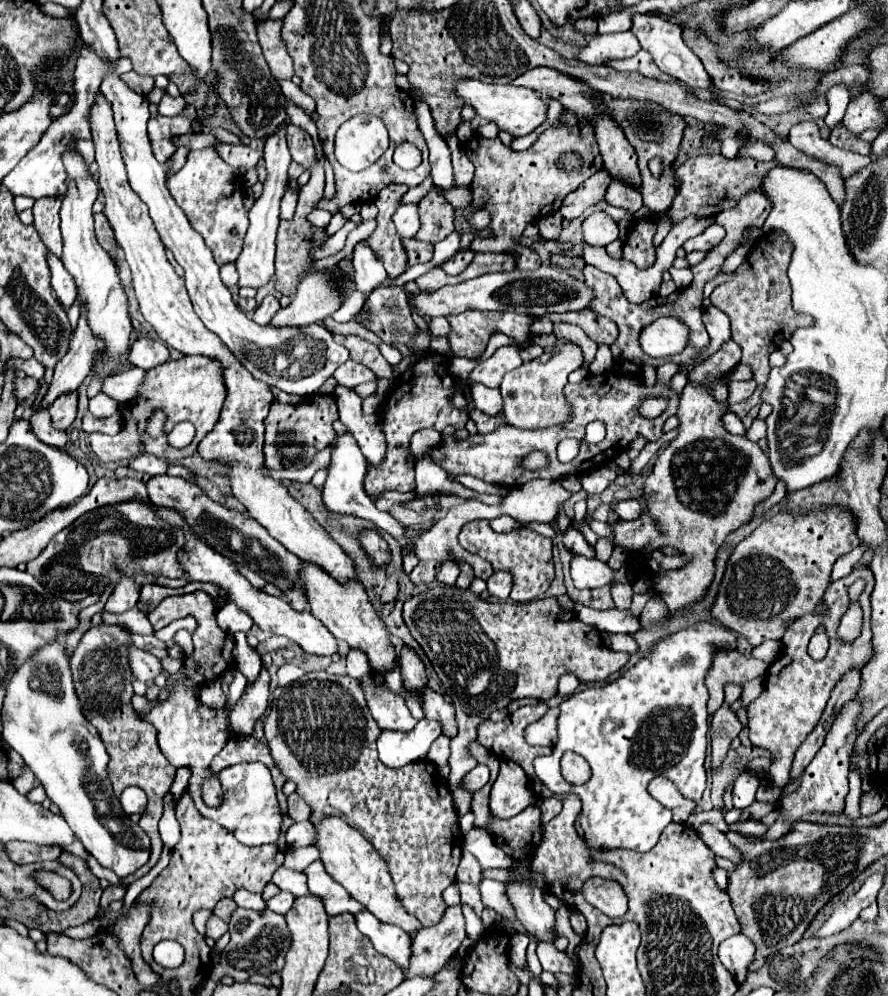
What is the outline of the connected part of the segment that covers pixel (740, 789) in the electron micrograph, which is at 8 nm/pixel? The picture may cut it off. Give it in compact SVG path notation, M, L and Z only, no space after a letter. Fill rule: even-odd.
M740 773L738 779L734 781L734 807L744 809L744 807L752 805L758 785L760 785L760 781L754 775Z

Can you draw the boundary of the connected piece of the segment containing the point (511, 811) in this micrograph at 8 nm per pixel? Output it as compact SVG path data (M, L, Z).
M502 761L500 775L490 793L490 815L494 819L510 819L536 801L532 783L524 771L512 761Z

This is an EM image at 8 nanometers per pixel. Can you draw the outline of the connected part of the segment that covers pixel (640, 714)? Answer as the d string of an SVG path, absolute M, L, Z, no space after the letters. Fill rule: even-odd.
M698 623L686 631L666 637L656 643L650 655L642 657L634 667L630 667L620 679L614 683L588 685L582 691L568 695L560 703L558 717L558 743L548 757L538 757L534 761L536 775L540 781L554 793L576 793L582 799L582 813L578 817L578 825L584 829L584 841L590 851L602 849L632 849L632 851L650 851L660 833L672 821L672 813L662 803L658 803L648 793L648 783L664 775L668 777L684 797L700 801L702 791L706 787L706 733L708 733L708 689L704 685L704 677L712 665L712 655L716 649L736 649L736 633L716 627L710 623ZM566 751L574 751L582 755L590 767L592 777L584 785L566 783L560 775L560 759Z

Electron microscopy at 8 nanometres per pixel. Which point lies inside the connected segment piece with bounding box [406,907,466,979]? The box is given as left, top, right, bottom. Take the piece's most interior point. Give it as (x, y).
(433, 946)

